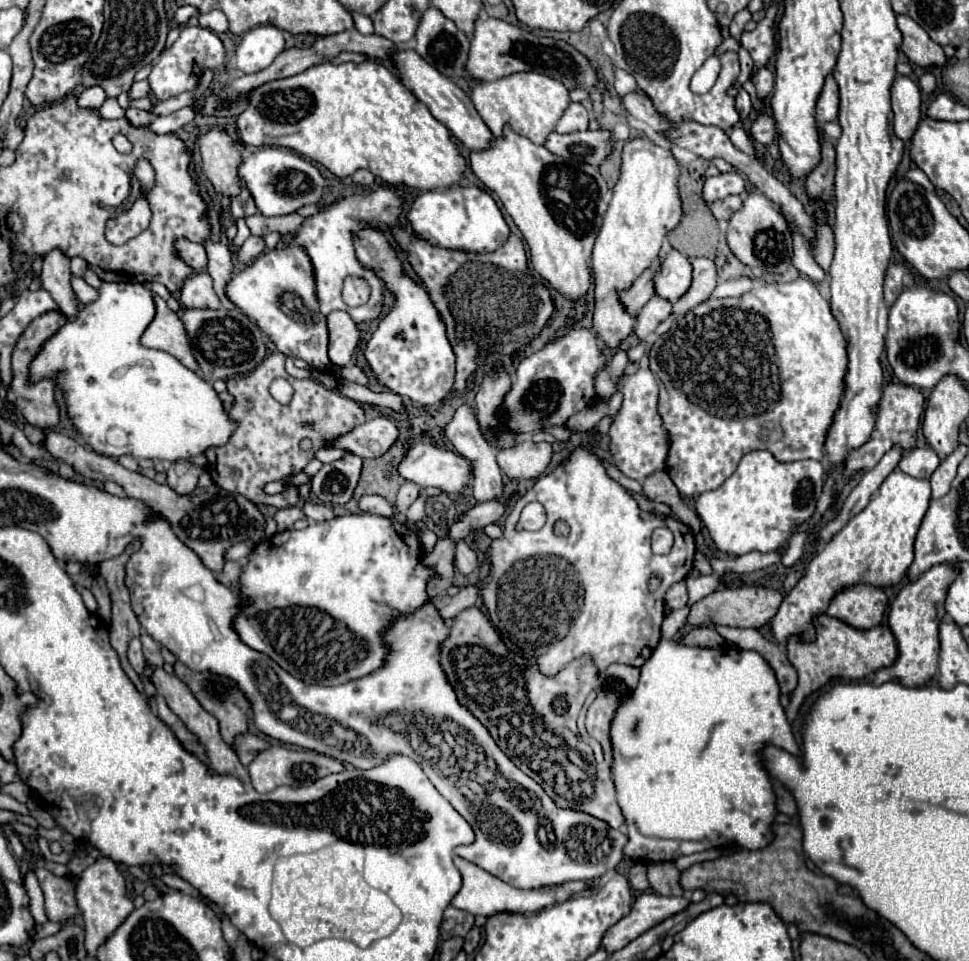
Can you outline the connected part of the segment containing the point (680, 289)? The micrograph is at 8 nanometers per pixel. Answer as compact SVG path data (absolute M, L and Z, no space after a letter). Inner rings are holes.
M671 250L655 276L657 294L669 302L677 302L677 298L681 298L691 286L691 272L689 258Z

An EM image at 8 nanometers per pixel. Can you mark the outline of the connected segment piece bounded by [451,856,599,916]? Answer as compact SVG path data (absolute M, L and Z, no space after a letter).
M453 856L453 862L457 866L457 870L461 872L461 878L463 878L463 886L461 890L455 894L455 898L451 900L451 904L455 908L461 908L461 910L467 910L475 916L491 916L491 914L497 914L497 912L533 912L533 910L541 910L545 906L551 906L555 902L563 902L567 900L571 894L583 890L585 886L599 886L599 880L593 880L593 882L567 882L567 884L561 884L561 886L551 886L551 888L539 888L539 890L519 890L519 888L511 888L507 882L495 878L493 874L485 872L483 868L459 858L459 856Z

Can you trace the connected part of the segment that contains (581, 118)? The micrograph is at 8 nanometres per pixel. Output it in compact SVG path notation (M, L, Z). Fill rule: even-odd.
M571 102L557 122L557 132L559 134L569 134L577 130L587 130L589 126L589 112L581 102Z

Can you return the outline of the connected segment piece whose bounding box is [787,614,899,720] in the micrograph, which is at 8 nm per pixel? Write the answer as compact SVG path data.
M823 614L815 620L815 628L817 628L815 644L813 642L799 644L795 638L791 638L787 644L789 662L795 666L799 674L799 684L795 688L795 694L791 694L791 704L787 708L789 720L795 720L805 698L817 692L819 688L823 688L831 678L865 680L865 678L871 678L877 670L891 666L899 656L897 640L889 630L889 626L877 626L867 632L861 632L837 618L829 618L827 614Z

